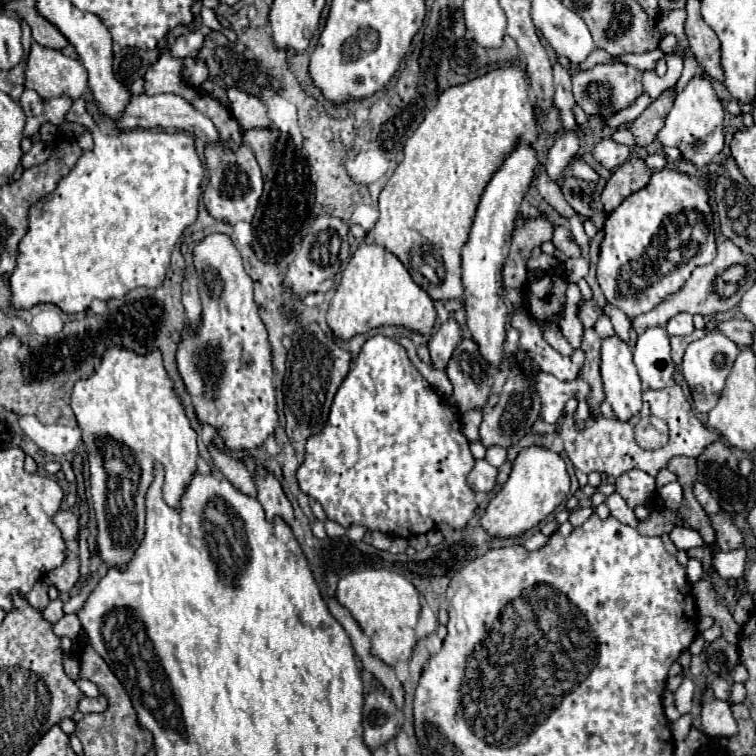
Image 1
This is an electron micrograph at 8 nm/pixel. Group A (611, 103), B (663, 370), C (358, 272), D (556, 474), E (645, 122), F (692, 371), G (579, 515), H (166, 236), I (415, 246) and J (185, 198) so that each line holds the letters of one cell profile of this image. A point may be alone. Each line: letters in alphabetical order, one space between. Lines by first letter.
A
B
C
D
E
F
G
H J
I

